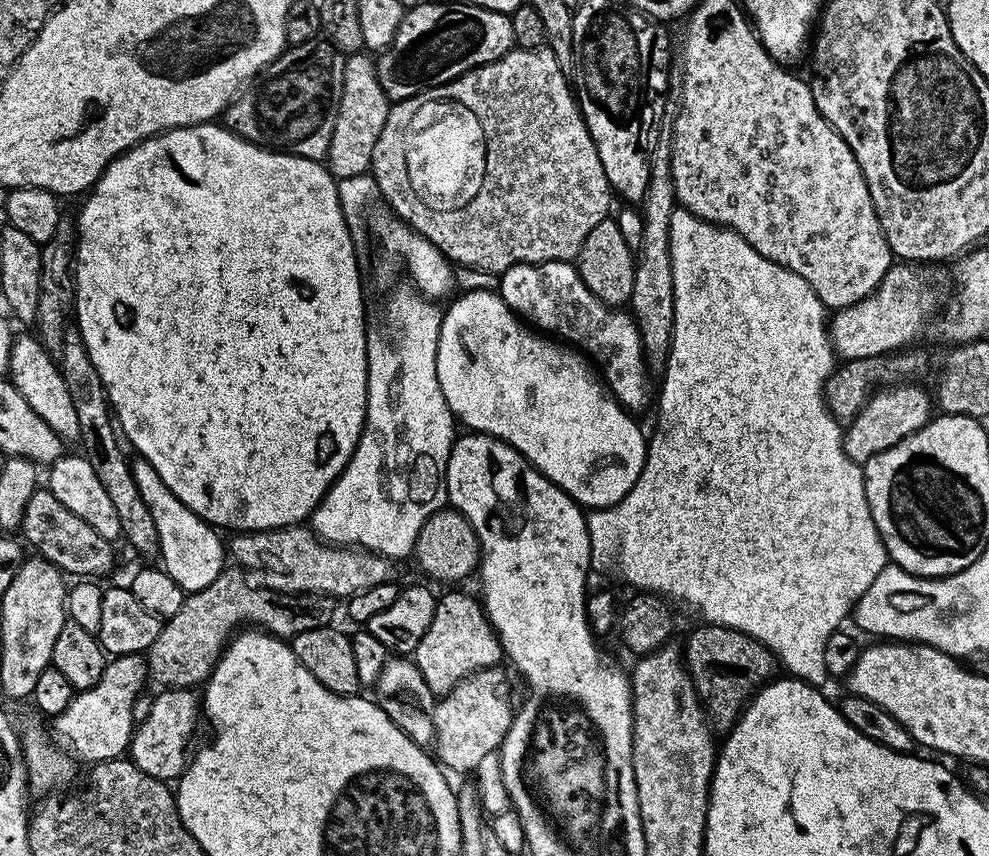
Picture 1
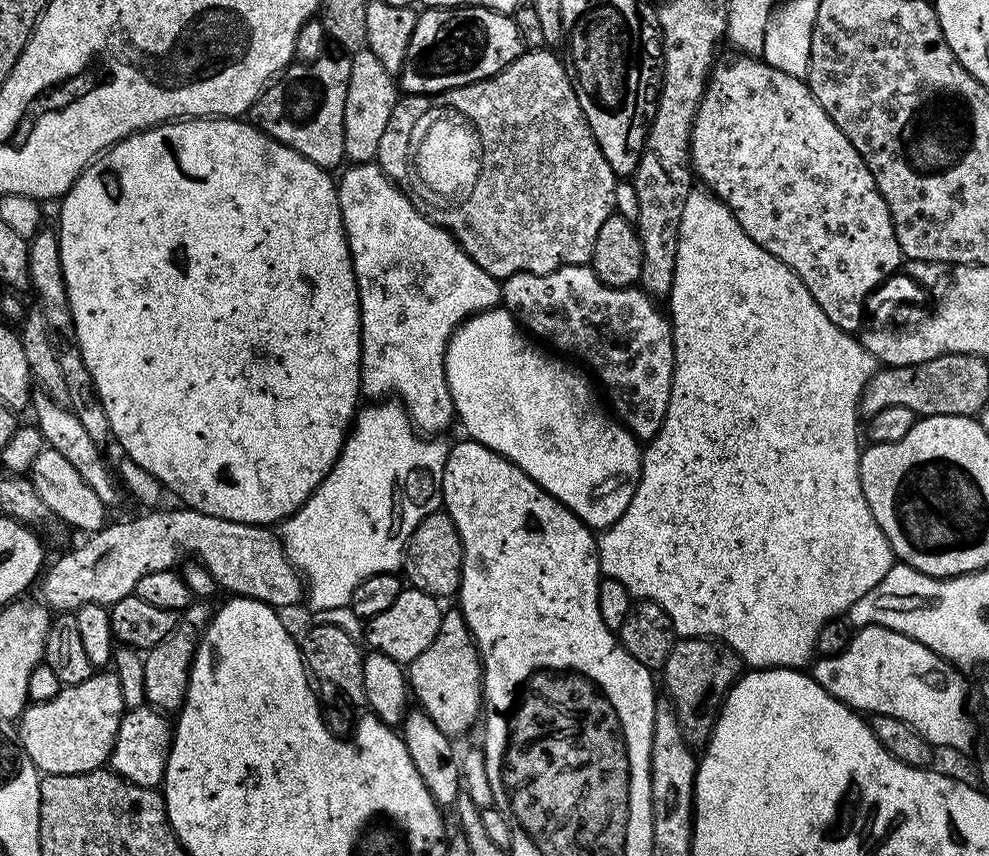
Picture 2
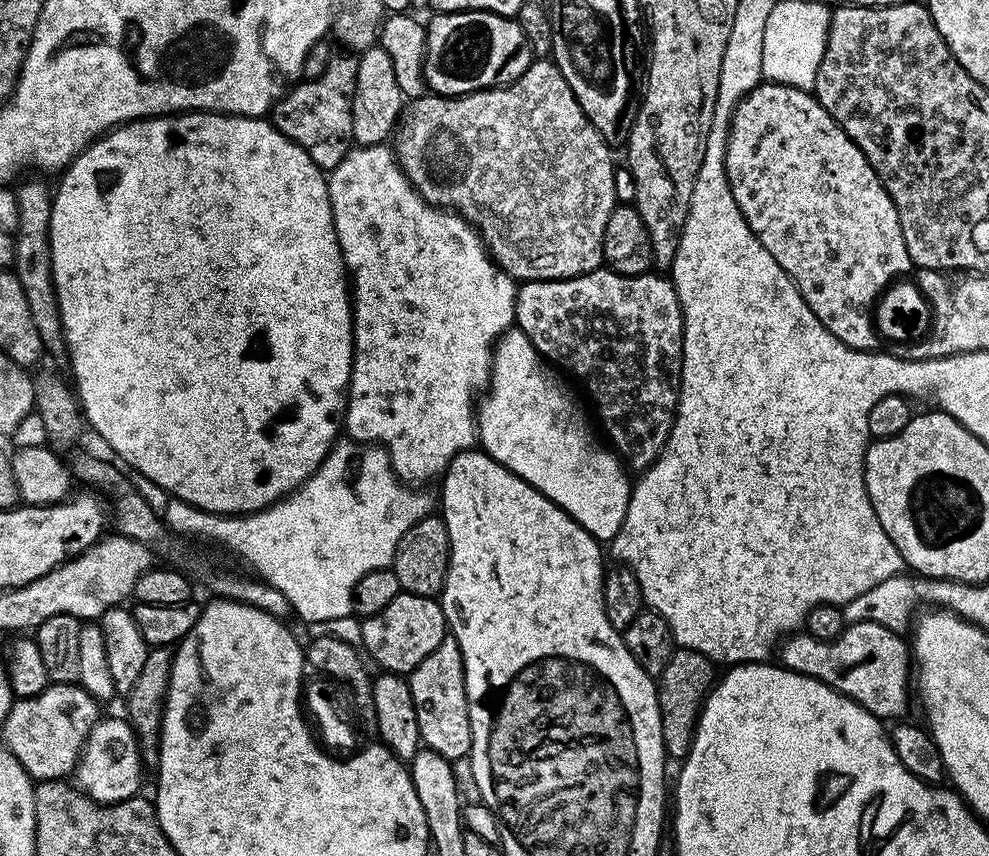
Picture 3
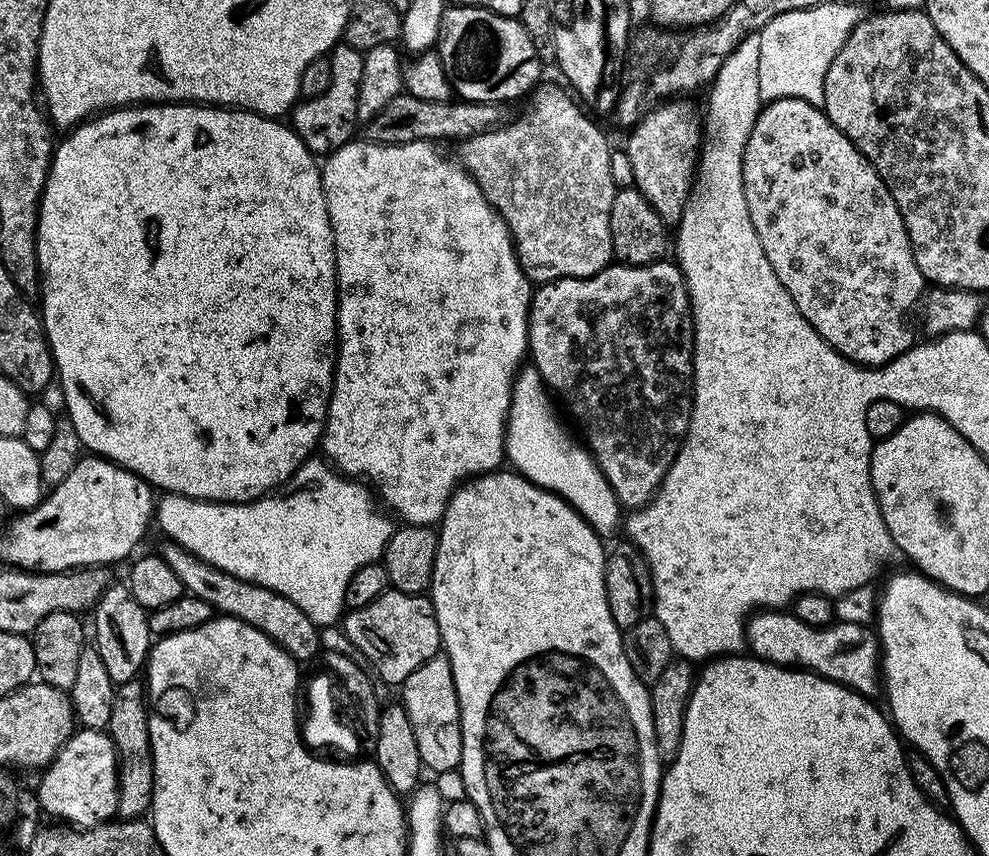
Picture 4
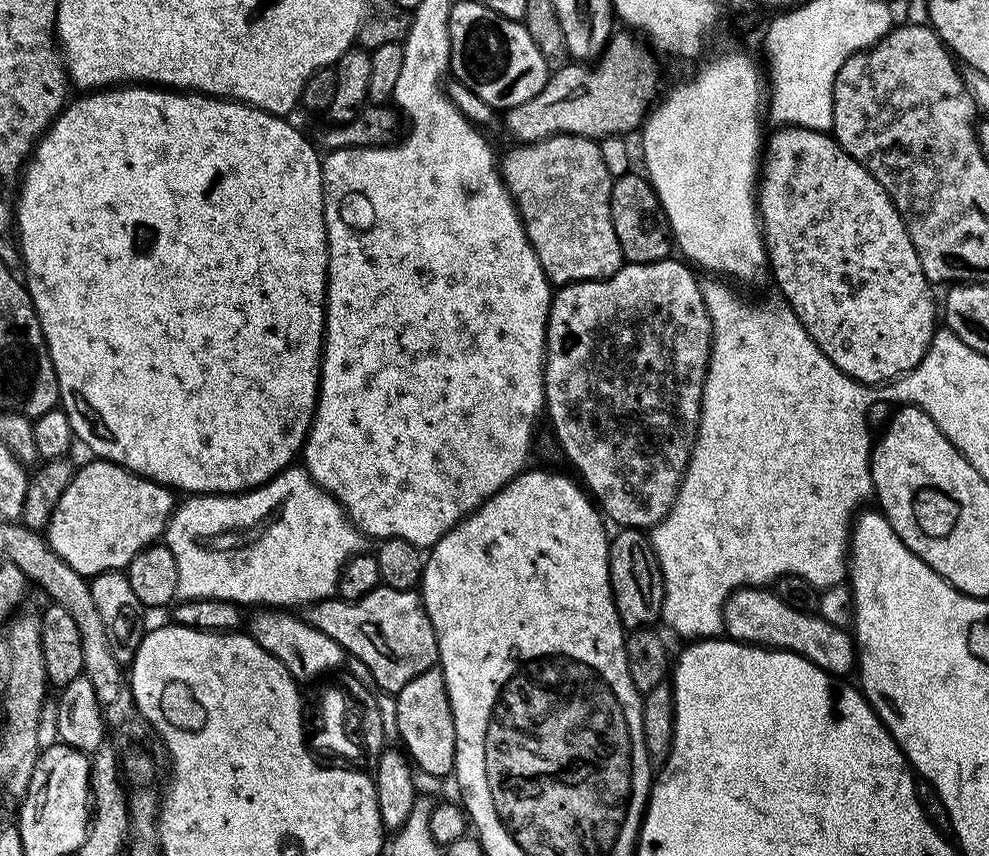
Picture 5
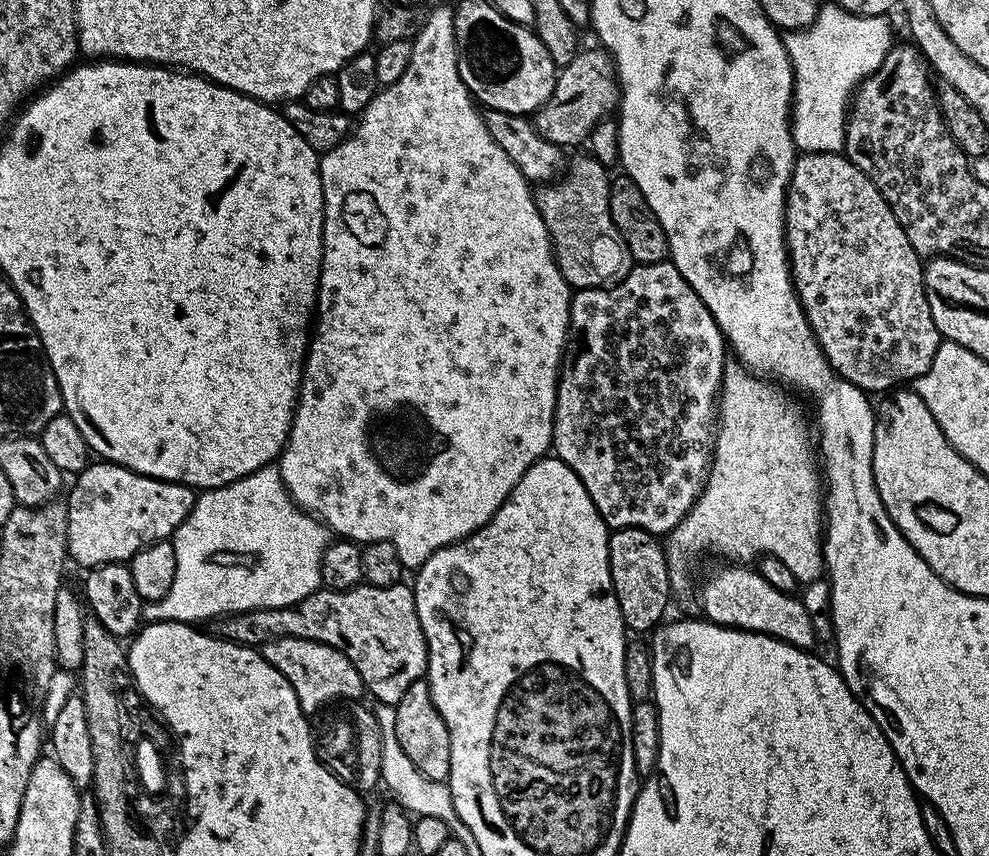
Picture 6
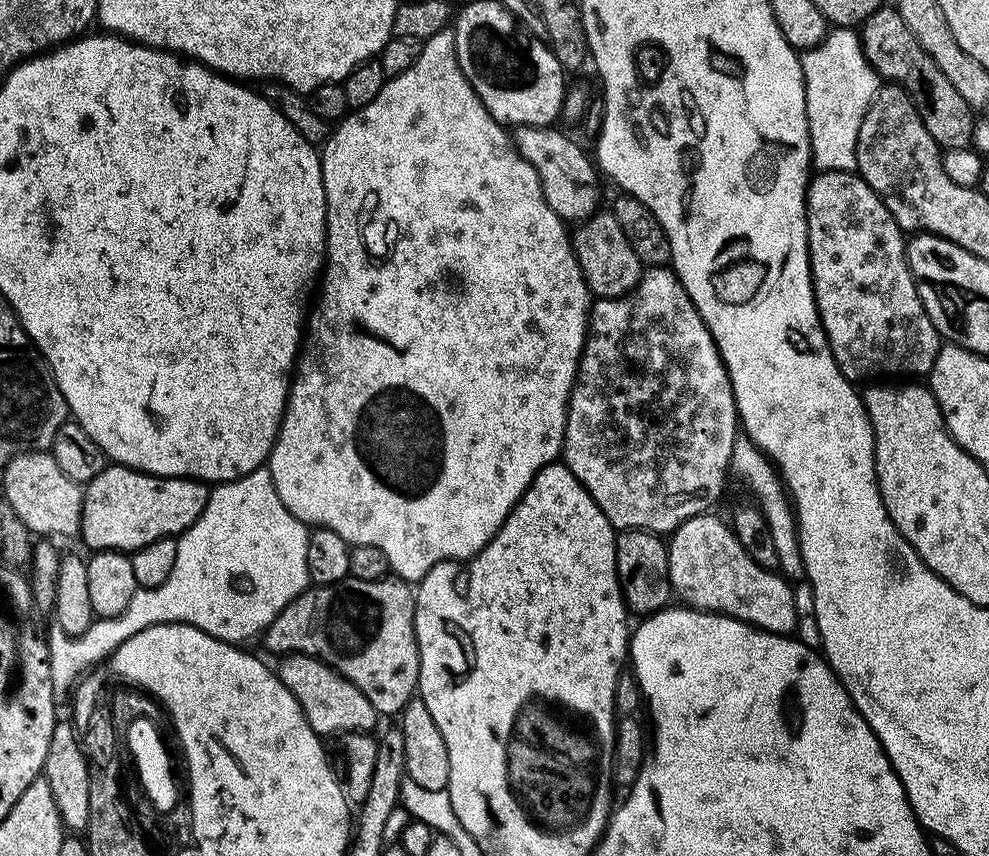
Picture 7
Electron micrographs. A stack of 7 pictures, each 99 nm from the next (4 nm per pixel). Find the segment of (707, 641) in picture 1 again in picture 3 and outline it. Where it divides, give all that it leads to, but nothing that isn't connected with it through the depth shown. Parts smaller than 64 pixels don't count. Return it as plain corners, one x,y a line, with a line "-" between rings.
677,647
672,653
670,662
666,662
666,670
658,678
656,697
662,718
662,738
664,750
676,762
683,762
688,757
692,739
696,733
696,723
700,717
700,709
704,699
708,697
714,683
712,676
713,661
689,648

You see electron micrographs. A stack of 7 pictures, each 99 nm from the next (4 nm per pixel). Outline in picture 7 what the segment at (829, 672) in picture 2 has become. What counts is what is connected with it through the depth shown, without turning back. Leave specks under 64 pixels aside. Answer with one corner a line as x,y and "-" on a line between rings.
712,515
690,518
671,533
667,545
673,593
681,596
685,605
730,616
764,632
795,633
793,585
779,571
758,566
731,527

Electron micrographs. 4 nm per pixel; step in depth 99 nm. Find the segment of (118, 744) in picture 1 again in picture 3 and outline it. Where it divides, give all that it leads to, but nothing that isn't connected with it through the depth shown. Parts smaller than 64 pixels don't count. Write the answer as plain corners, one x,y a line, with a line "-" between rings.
49,683
48,687
42,690
42,694
25,700
17,699
13,703
10,714
2,725
3,743
8,745
14,758
18,758
18,762
22,762
22,766
33,781
64,780
73,775
76,762
80,759
80,752
84,749
84,740
90,734
90,730
97,720
101,719
100,708
101,705
98,701
86,689
81,688
79,683

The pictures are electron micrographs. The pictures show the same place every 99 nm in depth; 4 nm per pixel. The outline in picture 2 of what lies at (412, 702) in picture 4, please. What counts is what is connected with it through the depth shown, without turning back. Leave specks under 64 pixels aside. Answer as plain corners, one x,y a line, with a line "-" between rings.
459,610
452,612
445,611
440,618
438,634
434,634
434,642
418,654
411,664
407,665
406,675
408,687
414,697
419,709
425,712
434,726
442,730
450,738
457,738
463,732
468,732
472,728
472,723
477,723
478,717
482,712
482,681
484,678
484,666
480,658
480,649
476,646
476,639
472,637
472,631
468,628
468,623
464,620
464,615

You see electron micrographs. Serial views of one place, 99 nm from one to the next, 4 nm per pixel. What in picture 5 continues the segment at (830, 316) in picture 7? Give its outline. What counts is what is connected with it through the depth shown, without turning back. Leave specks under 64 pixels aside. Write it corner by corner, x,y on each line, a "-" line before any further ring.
780,126
773,132
776,133
769,140
767,137
766,147
762,152
762,167
758,177
758,211
764,233
764,251
768,253
767,267
784,295
781,296
783,303
791,308
798,322
802,322
806,334
814,338
818,350
822,350
822,354
826,354
826,358
830,358
830,362
834,362
834,366
838,366
838,370
842,370
850,378
873,386
898,379
902,374
914,370
918,362
922,362
926,350
932,344
932,335
938,331
938,304
937,301
936,304
932,301
933,285
929,284
926,274
922,274
922,262
918,262
914,242
910,242
910,234
894,202
886,194
886,190
882,190
878,178
874,178
874,174
870,174
870,170
866,170
862,162
842,150
835,136
803,126

